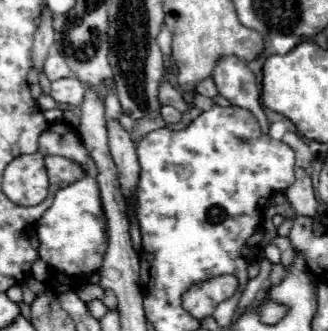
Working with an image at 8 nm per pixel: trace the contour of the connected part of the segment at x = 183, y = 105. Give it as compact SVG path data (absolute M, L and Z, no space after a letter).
M162 80L162 86L160 86L160 94L158 96L160 96L160 104L170 104L170 106L178 108L182 114L190 110L190 104L182 98L180 90L174 88L168 80Z

